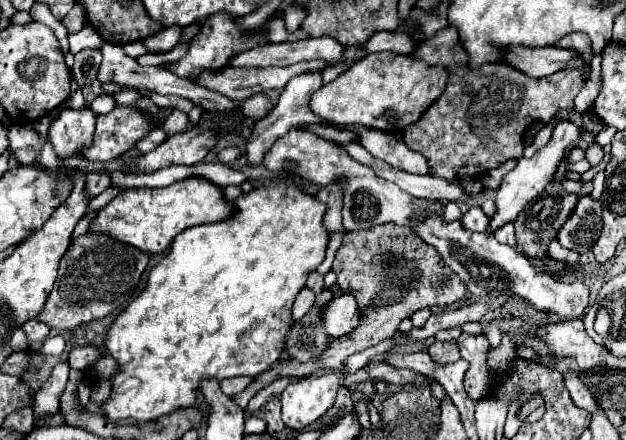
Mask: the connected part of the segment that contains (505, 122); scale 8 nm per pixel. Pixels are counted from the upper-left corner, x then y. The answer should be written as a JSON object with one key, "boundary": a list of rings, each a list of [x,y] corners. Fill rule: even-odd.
{"boundary":[[[453,25],[439,29],[433,37],[419,43],[413,55],[451,71],[449,85],[437,103],[403,133],[405,145],[425,155],[431,175],[445,181],[481,177],[509,159],[521,159],[525,129],[533,121],[551,119],[559,109],[573,109],[573,99],[587,79],[587,73],[571,73],[569,69],[533,79],[505,63],[469,67],[467,51],[461,49],[459,33]]]}

